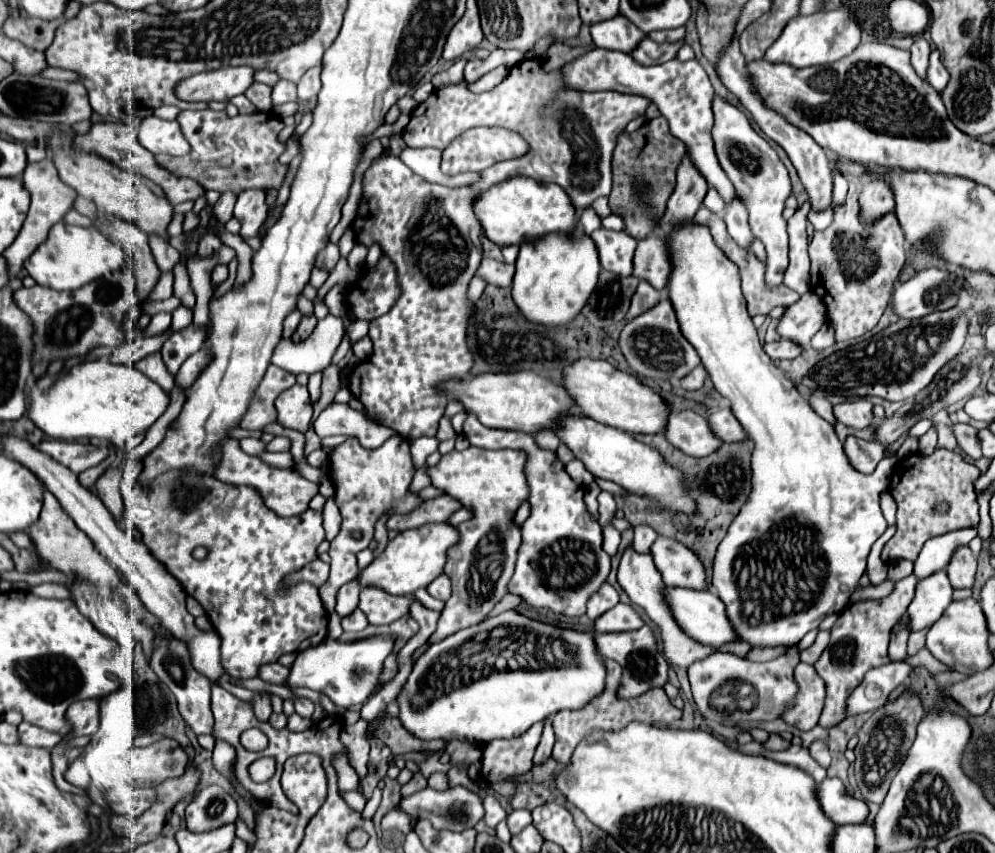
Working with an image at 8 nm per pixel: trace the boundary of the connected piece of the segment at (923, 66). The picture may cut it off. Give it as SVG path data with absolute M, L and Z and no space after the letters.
M919 37L919 39L913 43L913 47L911 47L911 65L915 67L915 71L917 71L917 75L919 75L921 79L927 79L929 53L931 53L929 43L927 43L923 37Z

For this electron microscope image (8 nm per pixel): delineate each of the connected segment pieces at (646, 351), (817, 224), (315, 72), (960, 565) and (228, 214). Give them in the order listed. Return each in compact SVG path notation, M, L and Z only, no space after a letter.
M661 297L661 301L645 311L643 315L631 319L619 335L619 349L627 359L633 373L643 381L669 381L679 383L685 375L689 375L699 363L699 355L691 343L685 343L685 337L679 329L673 305L669 297Z
M823 211L823 215L809 215L809 221L817 231L823 231L833 223L833 211Z
M317 65L317 67L313 67L311 71L307 71L307 73L301 77L301 81L299 81L299 99L307 101L307 99L315 99L315 97L317 97L319 87L321 87L321 79L319 79L321 69L323 69L323 67Z
M959 547L947 565L947 575L951 579L951 585L955 589L963 587L971 589L975 581L975 571L977 571L977 557L971 553L969 547Z
M233 191L221 193L219 201L213 205L213 211L215 211L215 215L217 215L217 219L219 219L221 223L227 223L227 221L233 217L233 207L235 207L235 203L237 203L237 195L235 195Z

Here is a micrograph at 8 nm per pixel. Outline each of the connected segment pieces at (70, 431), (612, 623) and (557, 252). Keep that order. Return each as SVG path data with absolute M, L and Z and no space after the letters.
M97 359L97 361L87 361L81 365L71 367L65 371L61 377L55 377L51 385L45 389L43 377L39 377L31 387L29 387L29 409L27 415L29 419L45 431L53 439L67 439L67 441L77 441L77 439L107 439L115 447L123 449L125 443L137 435L145 433L167 409L169 405L169 395L149 377L139 373L131 365L113 365L107 359Z
M617 603L613 609L605 611L597 621L595 629L603 633L619 633L619 631L635 631L641 629L645 621L641 615L635 611L633 605L627 603Z
M577 229L571 233L547 233L519 245L517 271L513 279L513 301L533 323L569 323L587 303L587 295L597 283L597 247L593 239Z

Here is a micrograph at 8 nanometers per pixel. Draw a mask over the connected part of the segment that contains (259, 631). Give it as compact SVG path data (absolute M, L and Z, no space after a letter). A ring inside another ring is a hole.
M167 471L155 477L151 483L135 483L129 499L125 499L127 517L139 529L143 543L149 551L171 571L171 575L183 585L185 593L197 599L221 635L221 667L233 679L251 679L265 663L275 663L283 653L297 653L319 645L327 635L327 613L317 595L317 587L311 583L297 583L283 591L279 587L281 577L311 563L317 557L317 545L325 539L321 525L321 511L305 511L295 517L279 517L263 505L259 491L249 485L239 485L239 497L233 501L227 515L219 515L217 509L227 495L227 483L213 475L195 471ZM197 545L209 549L205 561L193 559L191 551Z

